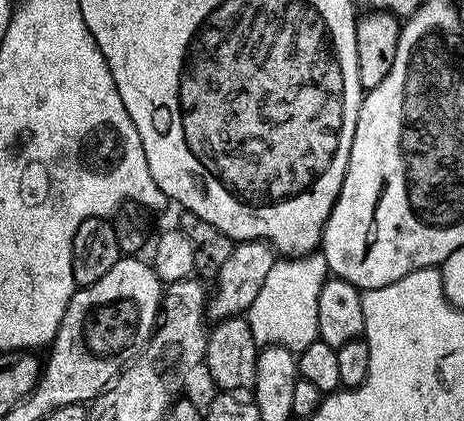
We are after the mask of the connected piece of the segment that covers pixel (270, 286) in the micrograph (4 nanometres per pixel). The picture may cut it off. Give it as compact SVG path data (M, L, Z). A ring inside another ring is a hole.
M321 252L276 259L245 315L256 345L261 348L267 345L288 347L298 354L315 342L319 335L318 301L329 275L328 261Z

